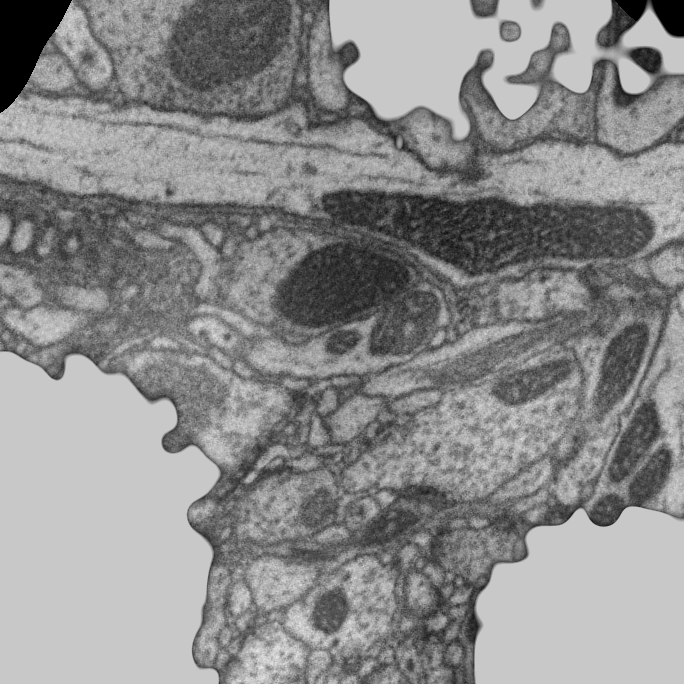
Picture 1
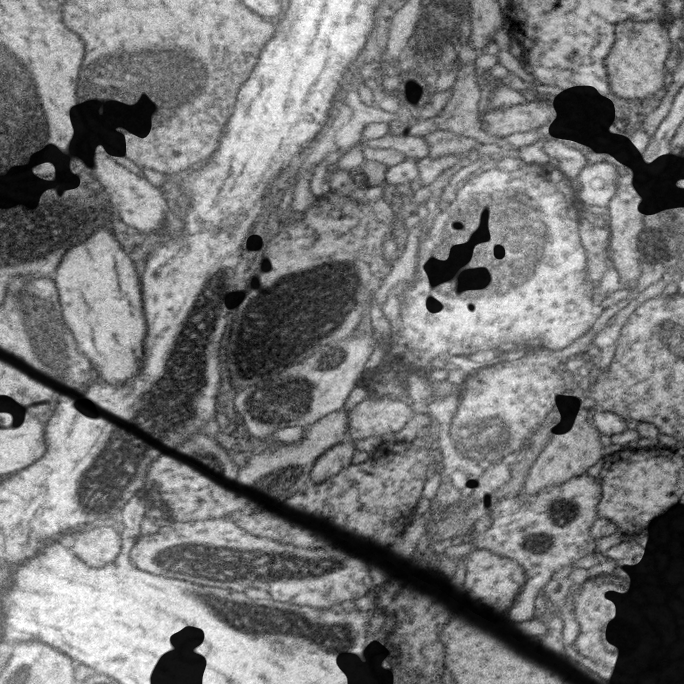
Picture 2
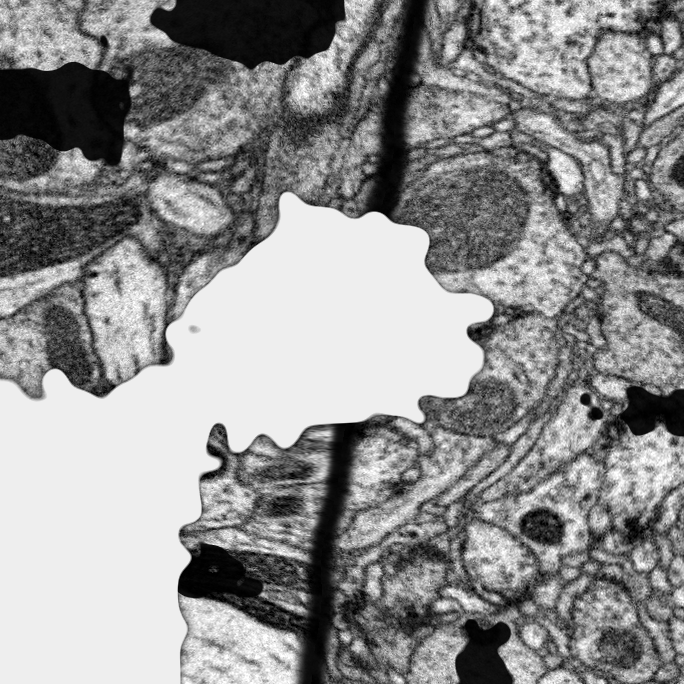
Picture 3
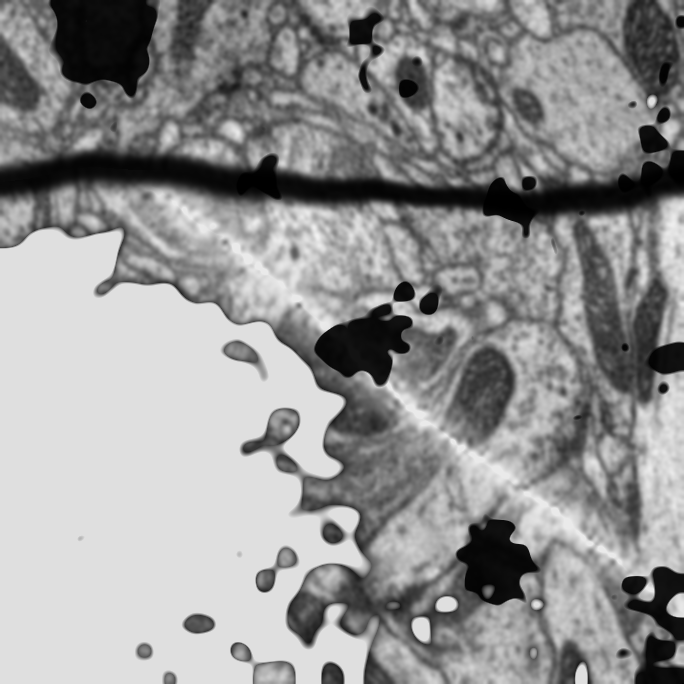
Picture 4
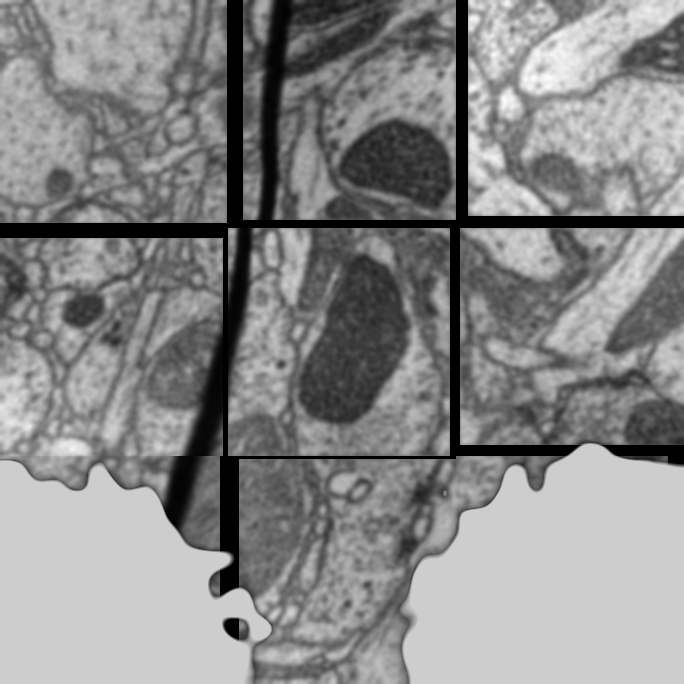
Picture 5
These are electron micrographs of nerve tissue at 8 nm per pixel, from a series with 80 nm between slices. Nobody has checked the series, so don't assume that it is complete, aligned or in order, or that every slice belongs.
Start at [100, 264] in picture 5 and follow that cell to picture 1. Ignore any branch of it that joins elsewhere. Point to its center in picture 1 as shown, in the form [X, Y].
[422, 596]

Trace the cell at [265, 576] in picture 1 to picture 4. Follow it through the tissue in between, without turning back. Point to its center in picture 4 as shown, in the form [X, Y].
[337, 78]

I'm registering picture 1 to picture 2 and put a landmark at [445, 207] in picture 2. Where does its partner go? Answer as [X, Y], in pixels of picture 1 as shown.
[163, 347]

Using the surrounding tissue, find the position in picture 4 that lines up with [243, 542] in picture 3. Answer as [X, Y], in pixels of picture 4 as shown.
[578, 330]

